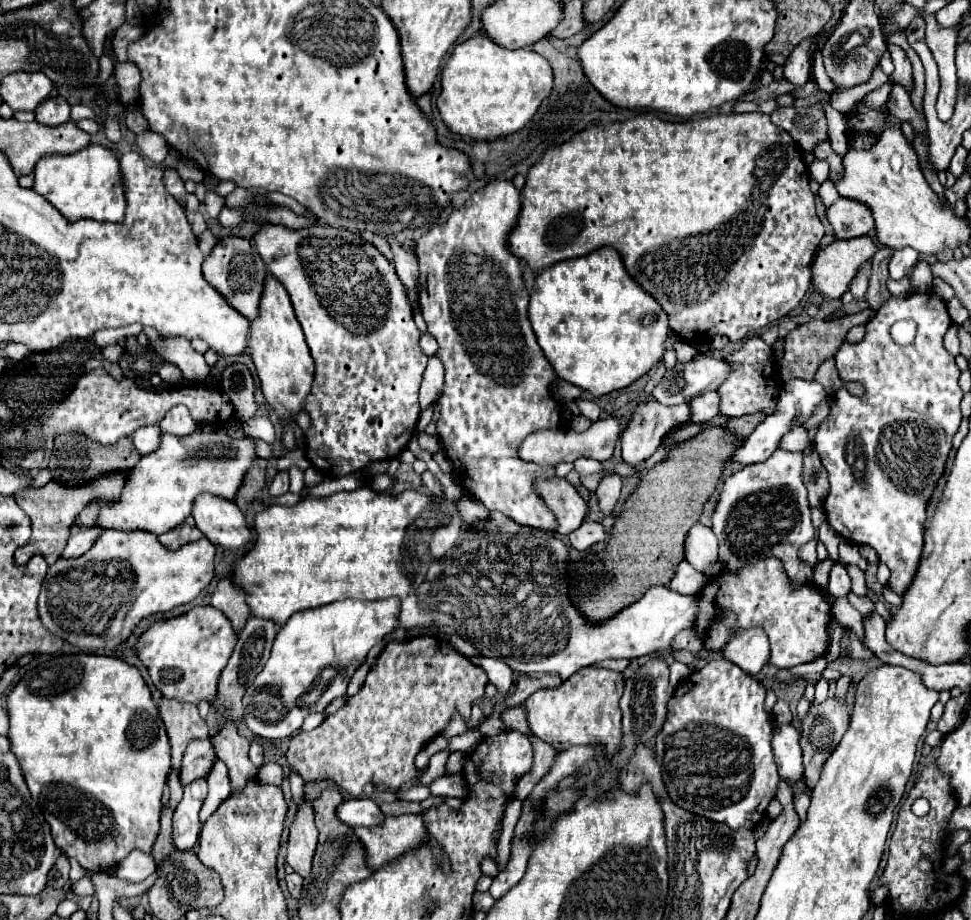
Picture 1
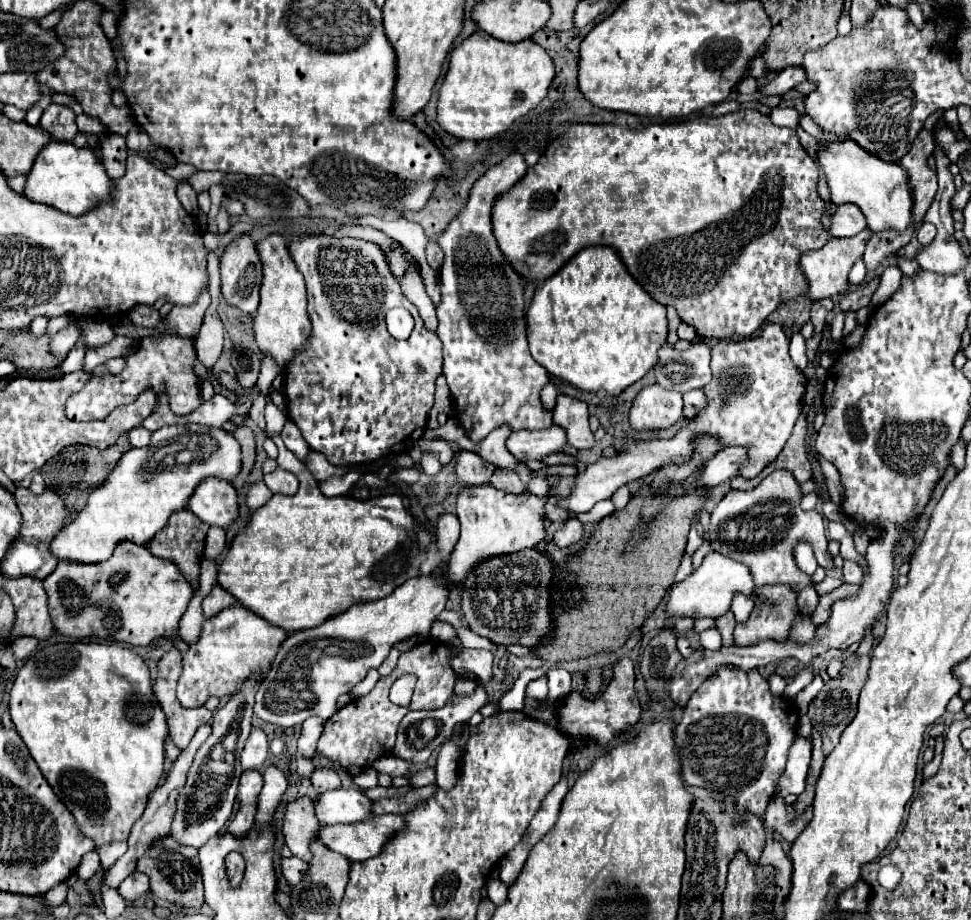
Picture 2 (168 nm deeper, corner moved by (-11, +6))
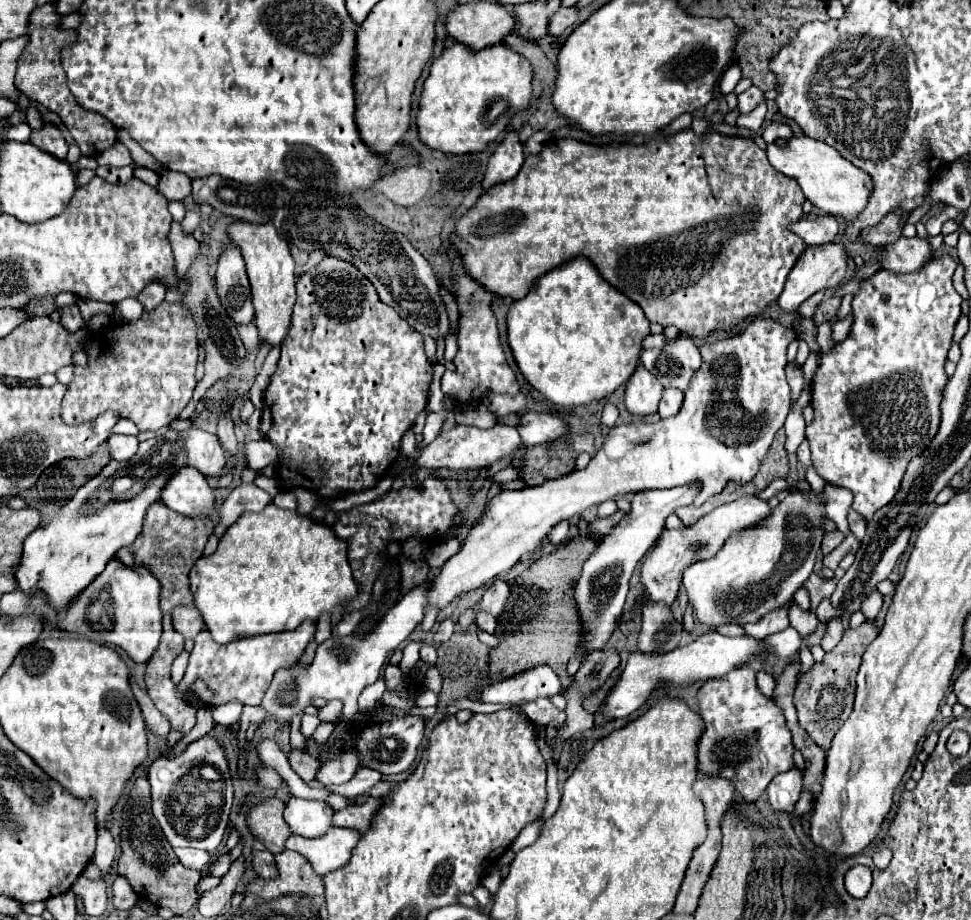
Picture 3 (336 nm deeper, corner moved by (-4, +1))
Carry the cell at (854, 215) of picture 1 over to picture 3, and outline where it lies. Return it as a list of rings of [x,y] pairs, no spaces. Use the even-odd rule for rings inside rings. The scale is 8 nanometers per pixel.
[[[819,216],[817,220],[807,220],[801,218],[789,226],[791,232],[801,236],[805,244],[809,246],[819,246],[819,244],[829,244],[835,240],[839,234],[839,222],[833,216]]]

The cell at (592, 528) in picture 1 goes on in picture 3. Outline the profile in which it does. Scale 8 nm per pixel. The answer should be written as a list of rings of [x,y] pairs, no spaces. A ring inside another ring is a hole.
[[[559,522],[559,524],[555,524],[555,528],[551,528],[551,530],[549,530],[547,540],[549,540],[551,544],[559,546],[559,544],[565,540],[567,532],[569,532],[569,522]]]

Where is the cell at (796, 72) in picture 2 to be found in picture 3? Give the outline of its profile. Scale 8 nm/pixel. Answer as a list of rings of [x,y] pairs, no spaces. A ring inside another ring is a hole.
[[[751,86],[749,90],[745,90],[743,94],[739,94],[737,96],[739,98],[739,114],[747,114],[747,112],[751,112],[759,102],[763,102],[765,98],[763,98],[763,90],[759,90],[759,88],[755,88],[755,86]]]

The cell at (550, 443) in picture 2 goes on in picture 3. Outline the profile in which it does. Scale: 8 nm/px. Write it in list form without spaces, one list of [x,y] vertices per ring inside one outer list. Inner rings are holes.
[[[495,424],[489,430],[471,428],[471,426],[453,426],[447,432],[441,432],[421,454],[417,464],[421,468],[453,468],[453,470],[469,470],[469,468],[485,468],[493,464],[495,460],[501,460],[503,456],[509,456],[511,452],[523,448],[519,432],[511,426]]]

